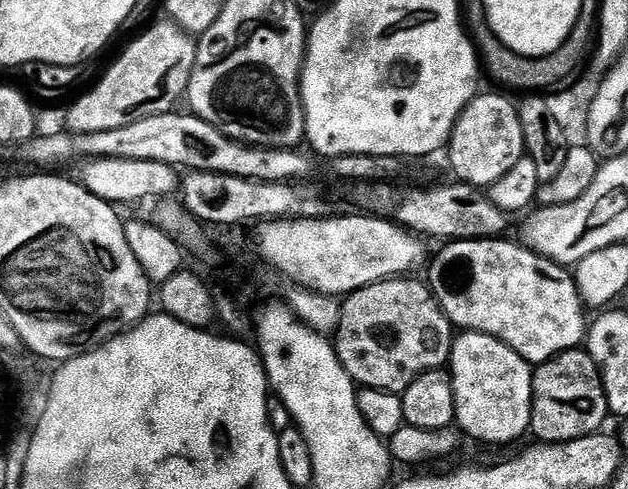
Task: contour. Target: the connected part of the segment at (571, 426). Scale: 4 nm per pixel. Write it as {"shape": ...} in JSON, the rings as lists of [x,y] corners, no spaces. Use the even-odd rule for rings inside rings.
{"shape":[[[573,350],[570,352],[560,352],[557,356],[553,356],[542,365],[539,365],[532,374],[532,427],[530,429],[531,435],[536,435],[537,441],[546,444],[565,444],[571,440],[577,440],[583,436],[595,436],[601,431],[600,428],[604,424],[604,419],[609,419],[610,413],[608,411],[608,399],[604,393],[604,383],[600,377],[600,367],[592,360],[592,355],[586,350]]]}

